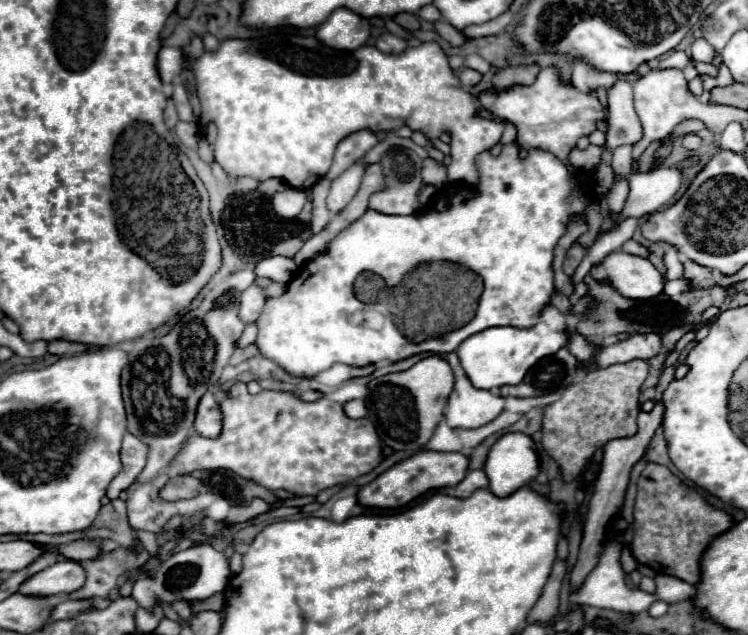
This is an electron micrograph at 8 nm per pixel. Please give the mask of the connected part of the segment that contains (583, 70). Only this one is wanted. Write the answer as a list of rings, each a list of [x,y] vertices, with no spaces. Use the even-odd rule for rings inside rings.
[[[576,59],[574,69],[572,69],[572,85],[576,89],[582,89],[584,93],[598,89],[598,87],[612,87],[612,83],[616,81],[614,73],[604,73],[594,69],[590,63],[586,63],[584,59]]]

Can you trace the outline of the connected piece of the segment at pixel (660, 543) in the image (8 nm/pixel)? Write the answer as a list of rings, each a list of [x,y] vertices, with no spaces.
[[[648,463],[644,467],[644,471],[640,473],[638,495],[636,495],[636,503],[634,503],[634,537],[630,543],[630,551],[638,563],[652,567],[656,573],[674,575],[674,577],[694,585],[698,581],[698,573],[700,573],[700,565],[698,565],[700,555],[704,553],[704,549],[716,535],[728,531],[730,527],[732,527],[732,515],[728,515],[722,509],[712,507],[696,489],[682,483],[668,467],[658,465],[658,463]]]

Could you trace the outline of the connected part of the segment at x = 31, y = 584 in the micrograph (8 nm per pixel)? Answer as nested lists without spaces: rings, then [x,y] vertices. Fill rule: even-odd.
[[[58,561],[28,579],[20,593],[24,595],[58,595],[78,591],[86,583],[86,571],[76,561]]]

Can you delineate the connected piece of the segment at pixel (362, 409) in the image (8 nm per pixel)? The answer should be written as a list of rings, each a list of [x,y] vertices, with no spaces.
[[[354,399],[354,401],[348,401],[344,405],[344,413],[352,419],[360,419],[360,417],[366,417],[366,405],[362,399]]]

